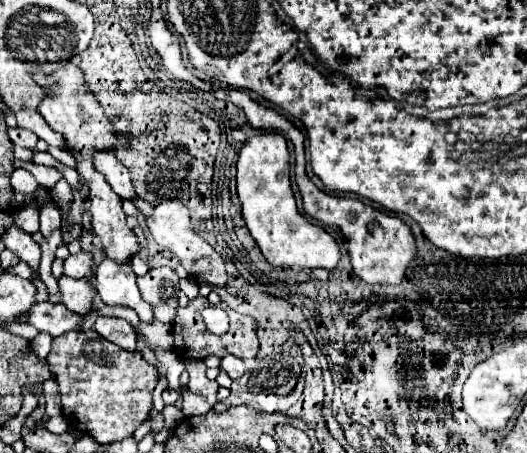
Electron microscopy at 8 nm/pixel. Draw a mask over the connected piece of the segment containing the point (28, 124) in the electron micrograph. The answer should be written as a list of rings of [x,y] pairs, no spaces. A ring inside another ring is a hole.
[[[21,109],[21,111],[17,111],[17,123],[19,123],[21,129],[33,131],[45,143],[55,145],[55,147],[59,147],[63,151],[69,151],[69,145],[65,145],[65,139],[61,137],[61,133],[53,131],[37,111],[33,111],[33,109]]]

